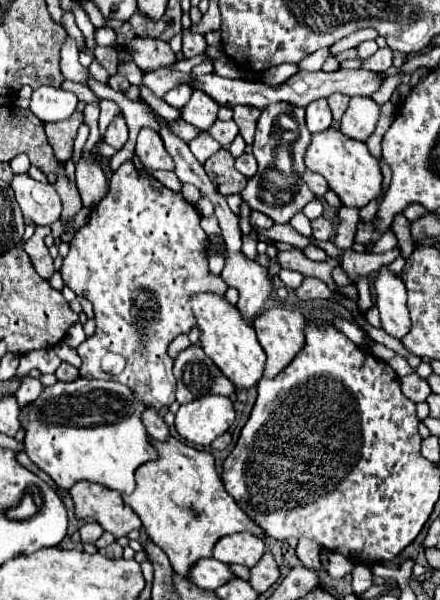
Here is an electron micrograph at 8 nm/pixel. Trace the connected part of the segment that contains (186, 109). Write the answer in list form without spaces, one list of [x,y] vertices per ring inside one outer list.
[[[195,90],[191,100],[181,108],[181,118],[201,130],[207,130],[217,120],[219,104],[201,90]]]

